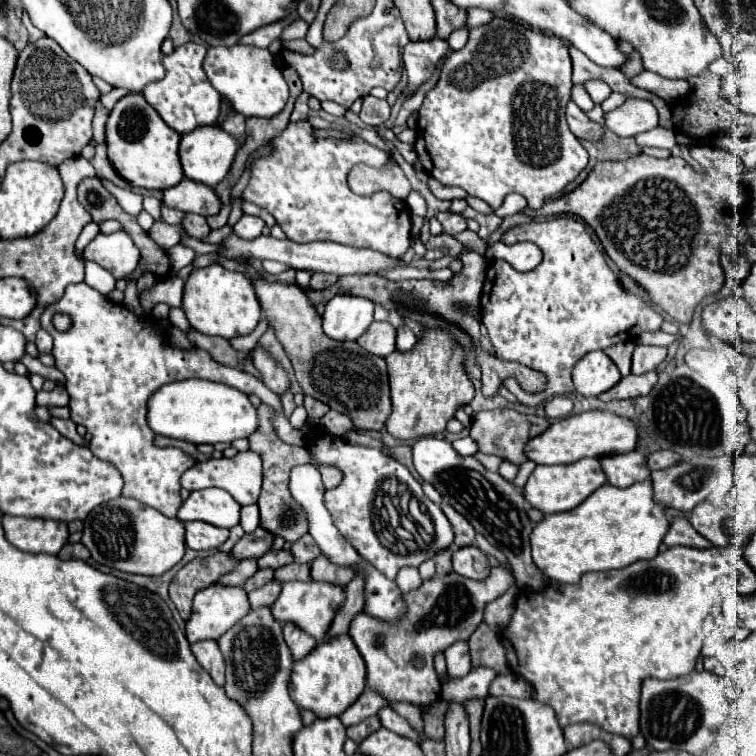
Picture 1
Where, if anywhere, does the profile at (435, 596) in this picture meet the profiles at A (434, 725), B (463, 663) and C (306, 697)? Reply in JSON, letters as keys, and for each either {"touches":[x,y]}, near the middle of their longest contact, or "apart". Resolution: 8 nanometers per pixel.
{"A":{"touches":[431,704]},"B":{"touches":[454,643]},"C":{"touches":[361,657]}}

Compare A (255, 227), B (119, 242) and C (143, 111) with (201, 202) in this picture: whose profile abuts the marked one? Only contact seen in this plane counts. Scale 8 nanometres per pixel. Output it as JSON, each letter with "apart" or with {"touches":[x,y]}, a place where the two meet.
{"A":"apart","B":"apart","C":{"touches":[172,185]}}

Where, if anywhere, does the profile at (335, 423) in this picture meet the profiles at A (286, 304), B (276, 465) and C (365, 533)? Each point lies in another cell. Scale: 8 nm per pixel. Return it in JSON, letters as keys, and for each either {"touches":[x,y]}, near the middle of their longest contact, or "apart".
{"A":{"touches":[345,415]},"B":"apart","C":{"touches":[330,433]}}

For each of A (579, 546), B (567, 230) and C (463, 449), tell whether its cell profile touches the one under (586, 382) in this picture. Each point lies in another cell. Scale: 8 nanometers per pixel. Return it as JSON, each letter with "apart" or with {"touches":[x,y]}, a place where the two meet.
{"A":"apart","B":{"touches":[576,364]},"C":"apart"}

